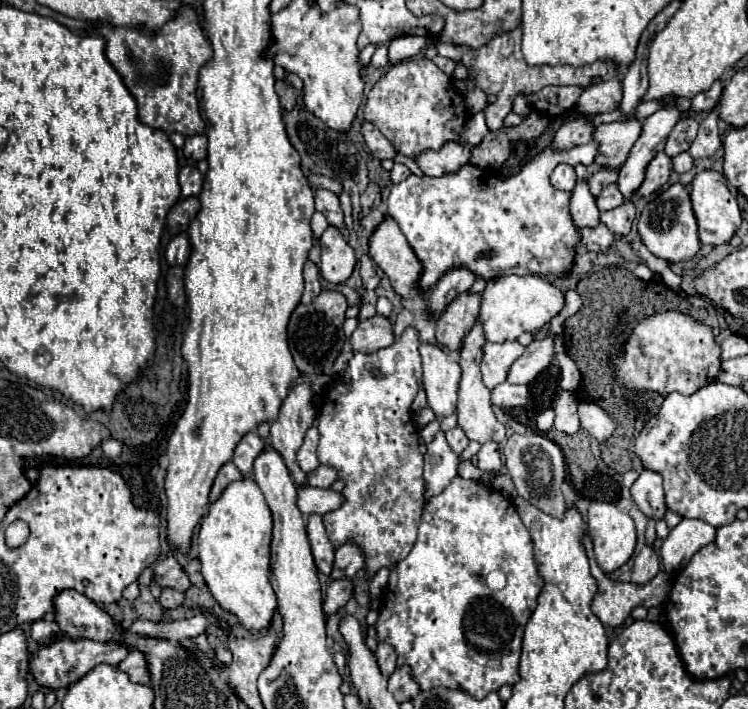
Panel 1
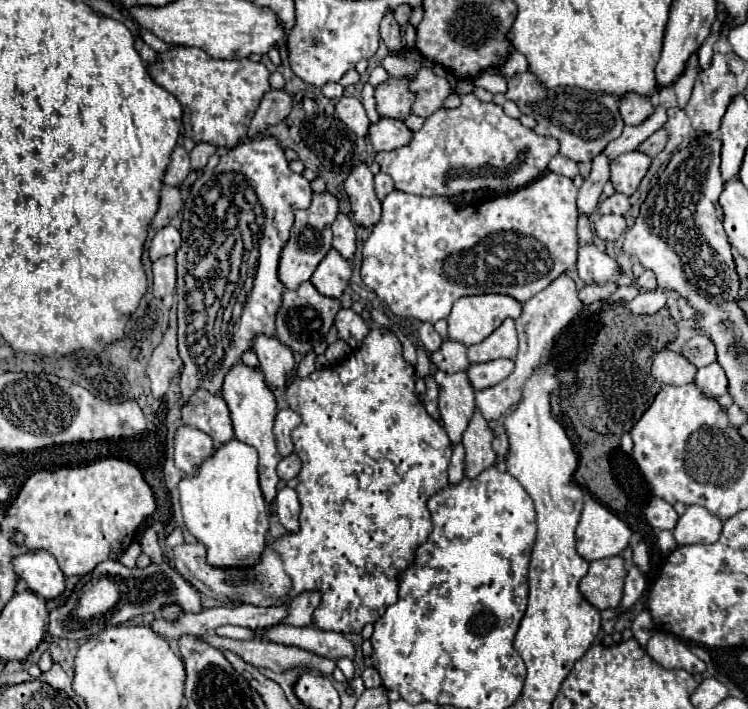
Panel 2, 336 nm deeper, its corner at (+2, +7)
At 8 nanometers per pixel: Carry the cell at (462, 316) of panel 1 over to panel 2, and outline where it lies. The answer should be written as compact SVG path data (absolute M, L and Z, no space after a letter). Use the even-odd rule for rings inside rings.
M444 340L442 346L430 354L430 360L436 368L440 368L448 374L466 370L470 366L468 356L466 356L466 346L462 342L454 342L454 340Z

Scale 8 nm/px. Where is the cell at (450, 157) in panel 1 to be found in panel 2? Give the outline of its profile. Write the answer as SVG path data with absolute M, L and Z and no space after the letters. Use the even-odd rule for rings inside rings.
M382 118L378 124L370 124L368 136L376 152L392 152L412 140L412 130L408 130L408 126L400 120Z

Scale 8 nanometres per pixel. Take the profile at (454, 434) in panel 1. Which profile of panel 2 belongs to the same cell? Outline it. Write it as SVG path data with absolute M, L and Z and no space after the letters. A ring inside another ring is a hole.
M454 444L448 476L450 476L450 484L456 484L464 478L464 446L462 444Z

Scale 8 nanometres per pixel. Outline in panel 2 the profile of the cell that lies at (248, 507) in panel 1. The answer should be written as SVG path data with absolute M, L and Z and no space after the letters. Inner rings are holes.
M230 440L218 446L202 466L198 476L186 476L178 484L184 524L196 540L208 550L208 564L212 568L236 568L236 564L256 564L260 552L266 548L266 534L270 528L266 504L258 486L258 452L240 442Z

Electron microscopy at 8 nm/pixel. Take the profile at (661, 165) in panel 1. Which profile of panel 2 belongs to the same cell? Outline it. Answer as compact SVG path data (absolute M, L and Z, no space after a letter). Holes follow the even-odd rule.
M640 150L626 152L624 156L618 156L610 164L610 180L616 188L616 192L622 192L626 196L632 196L642 178L646 176L650 168L650 156L644 156Z

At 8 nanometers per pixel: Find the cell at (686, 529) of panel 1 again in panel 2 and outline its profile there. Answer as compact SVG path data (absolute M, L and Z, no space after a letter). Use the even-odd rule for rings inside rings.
M690 506L684 512L684 516L680 516L672 534L678 546L686 546L686 544L714 544L720 538L720 532L722 520L712 516L702 506Z

